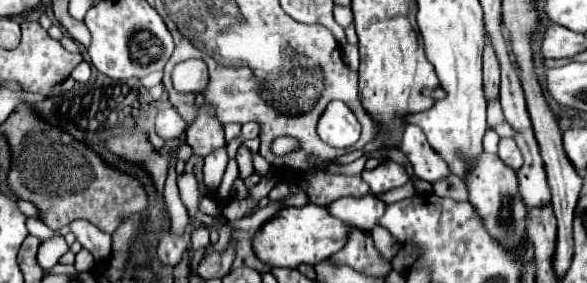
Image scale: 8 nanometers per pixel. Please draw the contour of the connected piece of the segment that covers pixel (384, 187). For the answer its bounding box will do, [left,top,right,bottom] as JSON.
[362,160,410,194]

